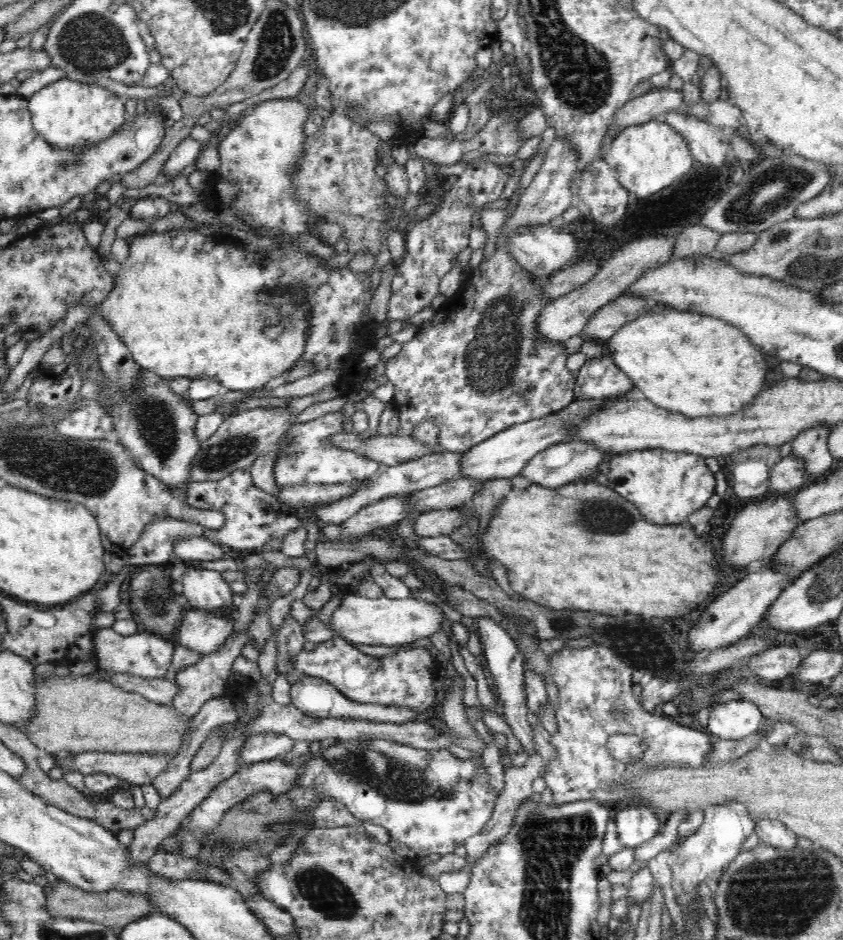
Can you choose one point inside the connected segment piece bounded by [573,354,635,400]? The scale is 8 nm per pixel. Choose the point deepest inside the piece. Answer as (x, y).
(614, 382)

